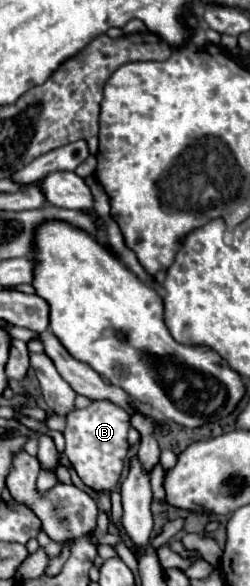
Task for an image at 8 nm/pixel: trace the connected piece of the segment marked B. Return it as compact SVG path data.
M92 401L86 409L74 409L66 417L66 457L74 465L80 479L96 491L112 491L124 471L124 461L128 455L128 429L130 415L110 401Z

